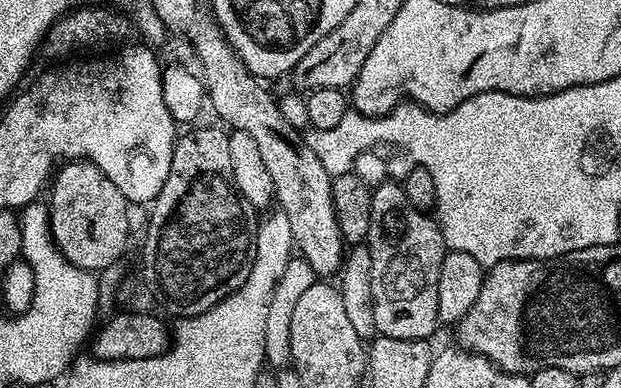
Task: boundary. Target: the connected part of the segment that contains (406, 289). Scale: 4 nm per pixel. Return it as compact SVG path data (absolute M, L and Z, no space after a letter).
M389 179L373 188L366 254L371 260L377 334L411 341L431 338L440 321L438 271L442 271L445 252L439 224L425 210L414 207L410 199L406 199L403 184Z

